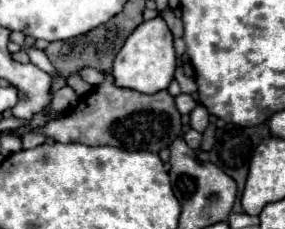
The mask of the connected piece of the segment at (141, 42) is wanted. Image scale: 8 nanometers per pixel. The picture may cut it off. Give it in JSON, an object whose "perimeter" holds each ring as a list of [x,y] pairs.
{"perimeter":[[[156,17],[152,21],[144,21],[142,25],[138,25],[136,31],[126,39],[120,53],[114,59],[114,67],[110,73],[102,73],[96,69],[84,69],[82,79],[88,81],[90,85],[98,87],[110,75],[110,77],[114,77],[114,83],[118,87],[134,89],[134,91],[140,91],[146,95],[154,95],[156,91],[168,89],[170,81],[174,79],[174,71],[176,71],[176,53],[172,47],[172,33],[166,27],[164,19]]]}

